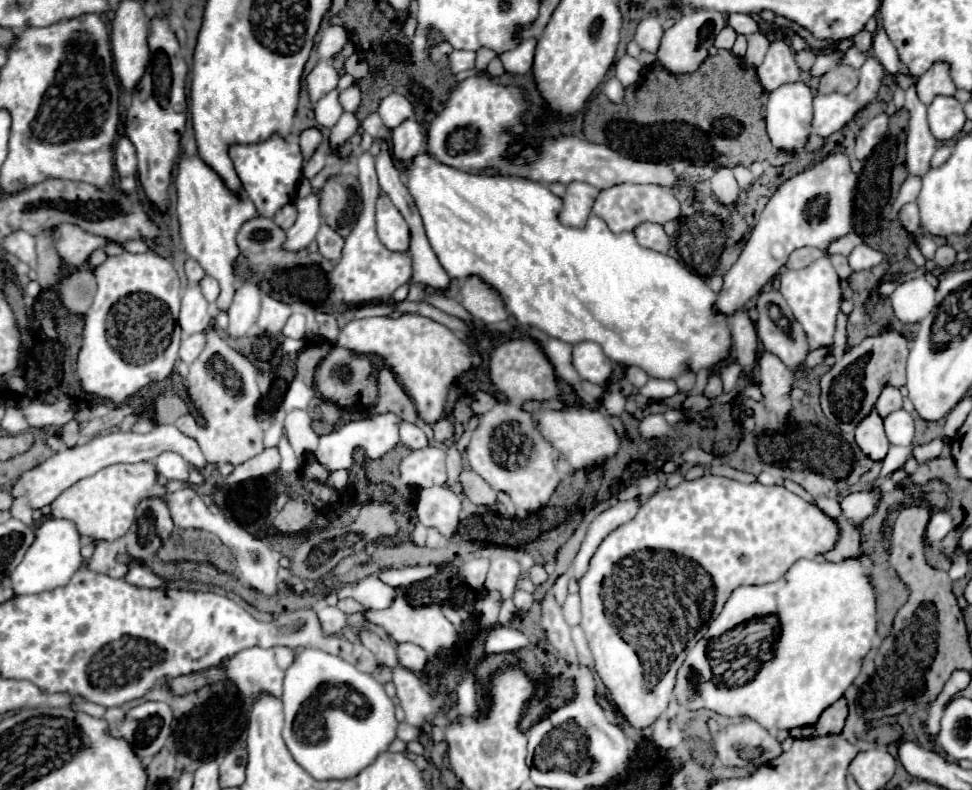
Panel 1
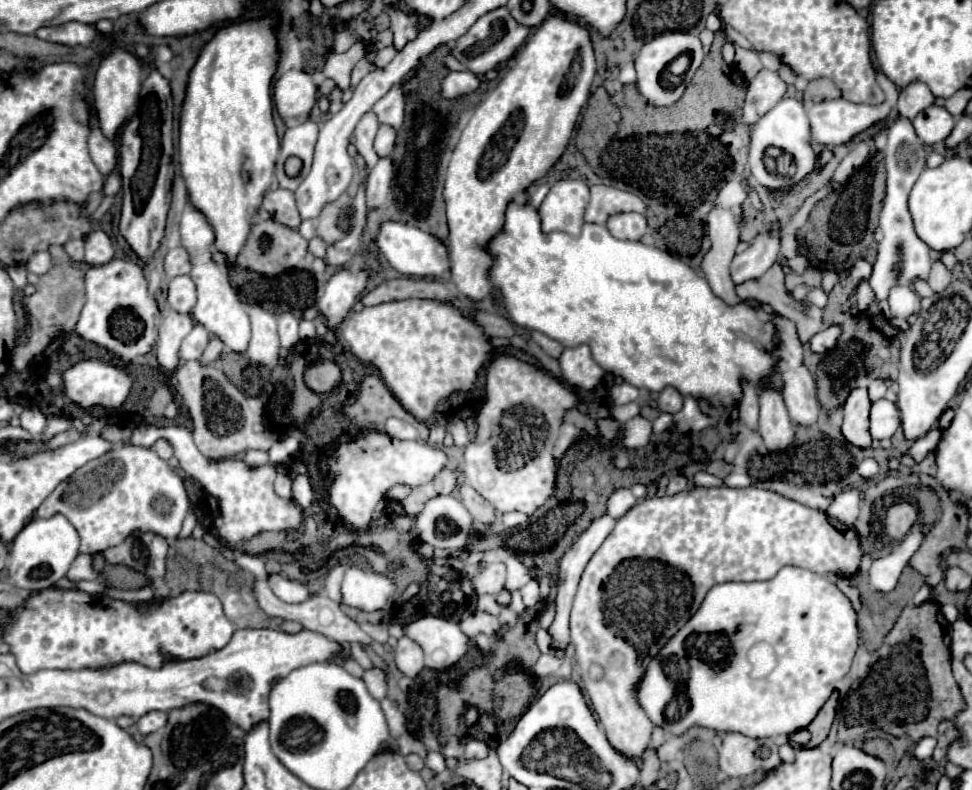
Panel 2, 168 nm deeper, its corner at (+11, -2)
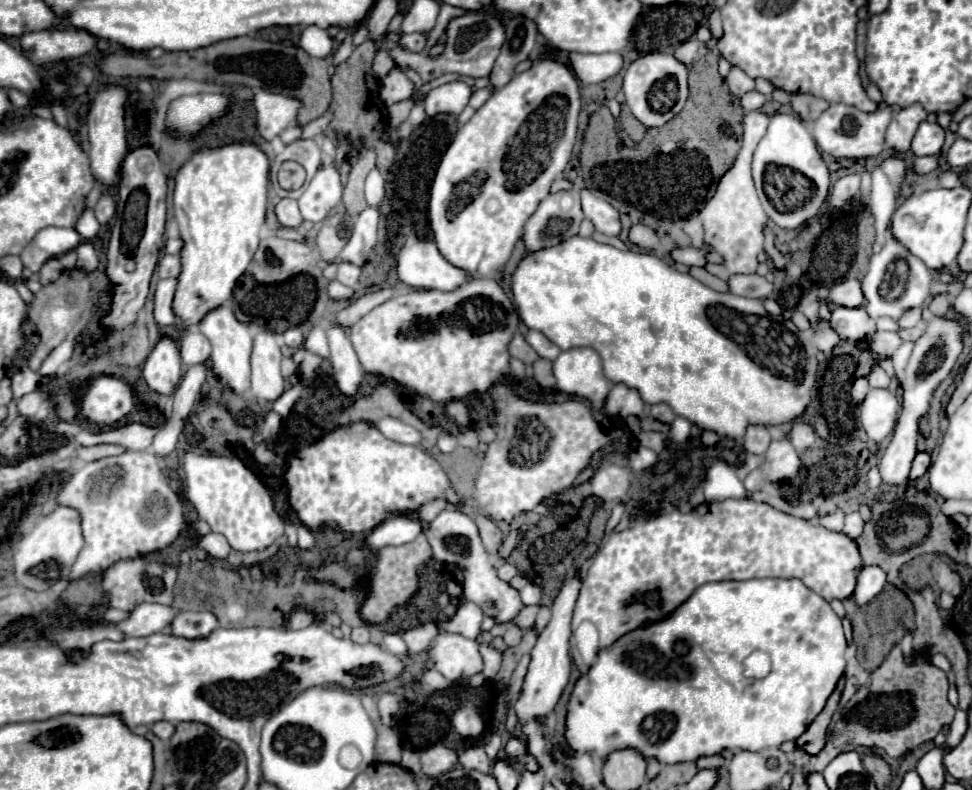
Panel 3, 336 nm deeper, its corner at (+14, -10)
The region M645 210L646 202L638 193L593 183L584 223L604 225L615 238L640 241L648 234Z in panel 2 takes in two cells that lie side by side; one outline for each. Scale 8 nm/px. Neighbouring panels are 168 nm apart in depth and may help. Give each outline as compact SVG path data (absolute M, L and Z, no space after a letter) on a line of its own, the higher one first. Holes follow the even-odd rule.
M591 184L590 201L584 213L584 223L607 223L617 213L644 213L646 202L638 193L626 192L613 186Z
M617 213L607 218L607 223L604 226L609 229L609 232L623 240L640 241L648 234L647 219L644 213Z

